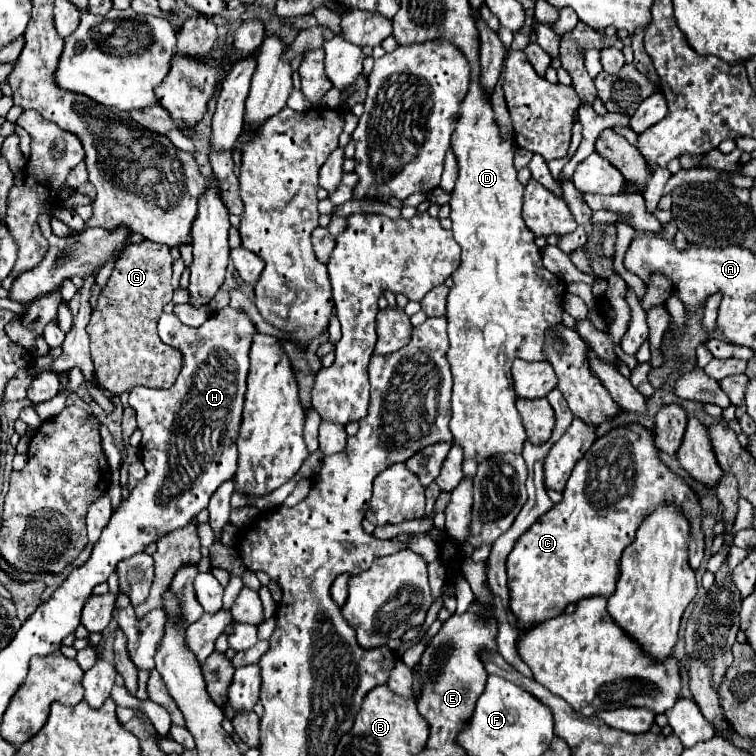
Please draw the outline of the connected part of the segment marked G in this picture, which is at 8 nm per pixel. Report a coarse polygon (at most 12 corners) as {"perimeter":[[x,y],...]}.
{"perimeter":[[128,245],[90,325],[110,395],[168,389],[182,353],[156,323],[172,301],[170,247]]}

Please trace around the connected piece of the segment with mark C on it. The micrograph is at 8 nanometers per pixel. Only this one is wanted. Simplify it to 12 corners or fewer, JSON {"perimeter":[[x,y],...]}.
{"perimeter":[[640,423],[596,439],[564,499],[508,555],[524,629],[614,593],[622,551],[662,501],[696,491]]}

